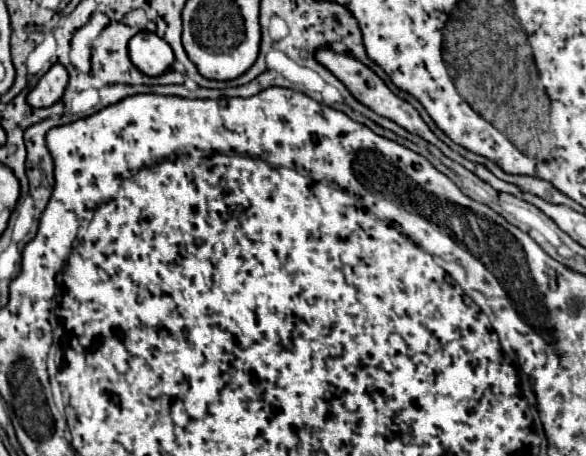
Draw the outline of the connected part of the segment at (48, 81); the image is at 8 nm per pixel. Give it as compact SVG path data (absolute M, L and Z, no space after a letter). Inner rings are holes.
M57 63L29 91L27 103L31 107L51 107L63 97L65 87L67 87L67 71L63 65Z

